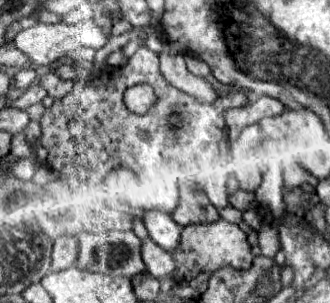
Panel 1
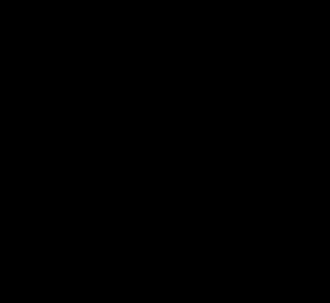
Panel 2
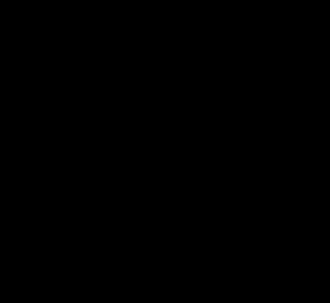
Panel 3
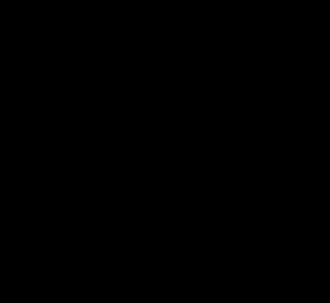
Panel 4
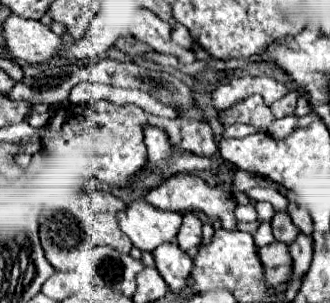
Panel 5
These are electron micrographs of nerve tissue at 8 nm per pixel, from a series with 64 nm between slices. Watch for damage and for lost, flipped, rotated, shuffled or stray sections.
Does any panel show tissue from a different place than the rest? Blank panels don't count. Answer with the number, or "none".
none

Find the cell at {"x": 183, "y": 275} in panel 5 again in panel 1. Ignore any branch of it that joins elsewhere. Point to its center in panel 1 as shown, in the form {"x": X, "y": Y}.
{"x": 162, "y": 228}

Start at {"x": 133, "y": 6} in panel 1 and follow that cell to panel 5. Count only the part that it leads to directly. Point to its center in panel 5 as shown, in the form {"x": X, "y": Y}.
{"x": 149, "y": 28}

